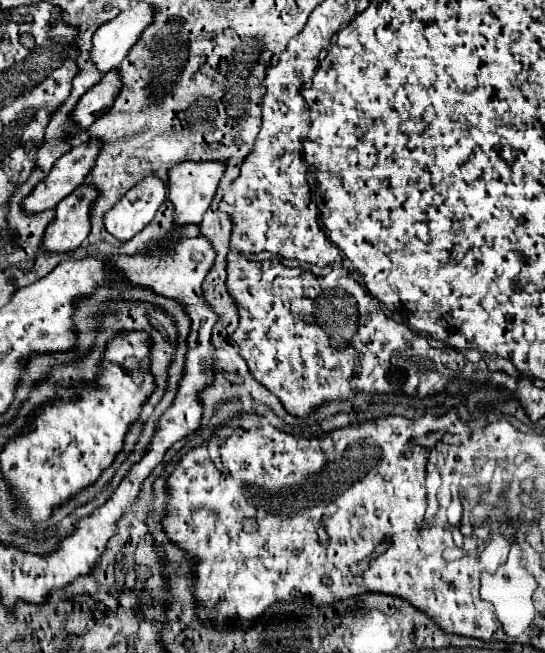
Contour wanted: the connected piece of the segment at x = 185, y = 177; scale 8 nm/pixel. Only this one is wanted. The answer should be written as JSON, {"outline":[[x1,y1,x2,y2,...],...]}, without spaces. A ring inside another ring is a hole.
{"outline":[[184,161,180,165,174,165,168,171,168,177,170,177,170,183,168,183,170,195,168,197,174,203,176,223,180,223,180,225,182,223,196,223,196,225,202,223,202,217,208,211,208,207,216,195,218,181,220,181,224,169,226,169,224,161]]}

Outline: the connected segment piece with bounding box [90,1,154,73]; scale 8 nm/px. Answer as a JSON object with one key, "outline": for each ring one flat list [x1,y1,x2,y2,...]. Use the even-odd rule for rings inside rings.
{"outline":[[132,1,118,17,100,25,92,37,90,61,100,73,114,71,138,41,142,29,152,21,154,9,146,3]]}

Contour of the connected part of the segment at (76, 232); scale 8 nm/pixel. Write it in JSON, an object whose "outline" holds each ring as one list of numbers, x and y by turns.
{"outline":[[80,185,66,199,62,199,56,207,56,217,44,231,40,249,50,253,66,253,80,247,90,231,88,207,94,197,96,191,92,191,92,187]]}

